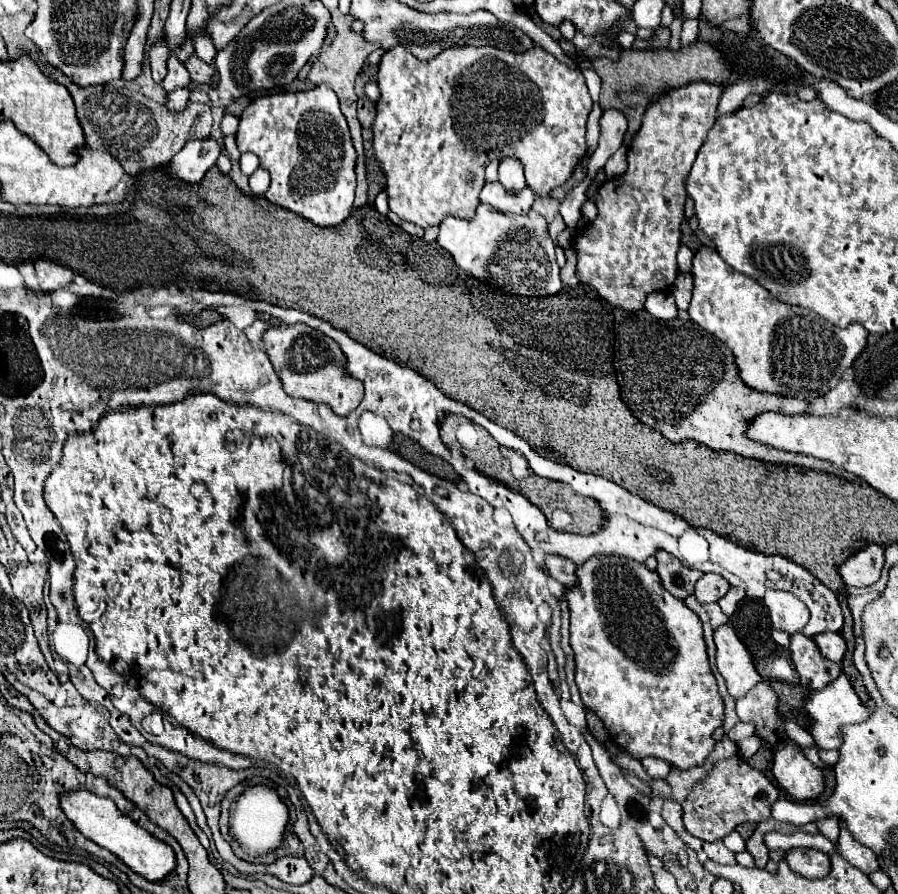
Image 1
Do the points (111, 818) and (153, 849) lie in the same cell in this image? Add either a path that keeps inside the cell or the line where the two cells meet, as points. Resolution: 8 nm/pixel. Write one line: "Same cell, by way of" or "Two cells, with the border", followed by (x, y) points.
Same cell, by way of (128, 841)

